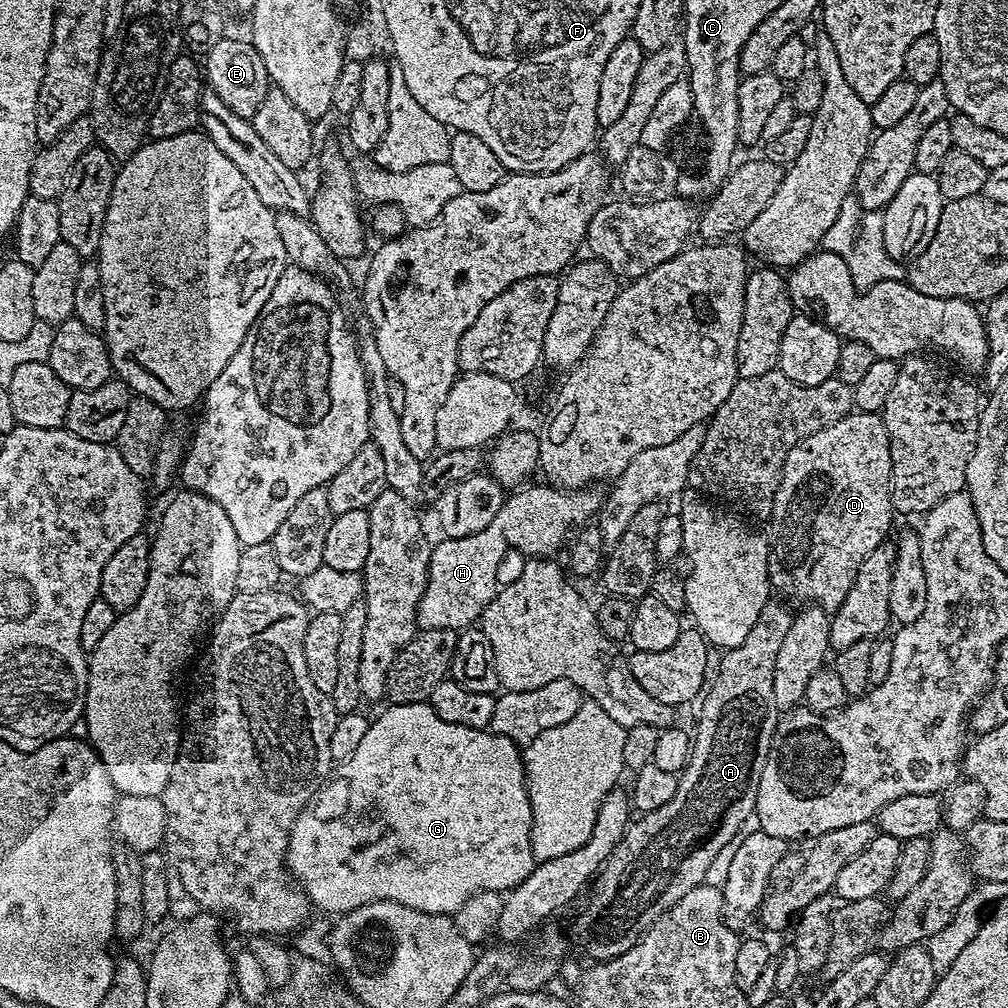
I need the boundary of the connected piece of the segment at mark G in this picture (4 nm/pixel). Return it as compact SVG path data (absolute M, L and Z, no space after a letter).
M427 702L394 704L385 709L377 720L373 719L369 723L358 750L354 750L348 760L335 765L334 771L310 798L302 814L298 814L292 827L286 863L292 879L303 888L309 901L315 907L317 904L324 912L332 912L331 914L343 914L375 900L397 900L402 906L410 906L419 912L447 916L458 911L462 902L469 900L475 892L503 893L516 884L521 884L538 863L532 853L532 807L521 745L505 736L498 736L491 730L442 722L442 718L434 714L431 704Z

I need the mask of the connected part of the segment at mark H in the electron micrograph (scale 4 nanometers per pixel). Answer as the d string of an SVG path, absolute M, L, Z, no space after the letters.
M540 482L537 488L528 488L529 486L521 487L519 490L513 491L511 495L505 499L502 510L498 510L498 514L494 514L493 520L490 521L490 526L486 526L483 530L478 530L478 534L470 534L466 538L454 538L449 540L447 538L441 539L441 544L438 543L433 547L432 553L430 554L430 566L428 567L428 577L426 578L426 590L422 594L422 602L418 606L416 611L416 622L420 628L426 630L454 630L459 633L461 630L473 627L479 621L480 615L486 610L486 606L490 606L490 602L495 598L498 591L498 583L496 584L496 575L500 572L500 563L504 560L504 555L513 548L516 552L525 552L525 557L528 558L552 558L557 554L556 551L560 547L565 547L566 541L569 539L570 531L568 532L568 524L576 524L575 526L584 526L589 523L588 520L597 515L600 511L602 503L602 492L601 489L596 486L589 486L587 488L573 488L571 490L566 488L553 488L547 483Z

